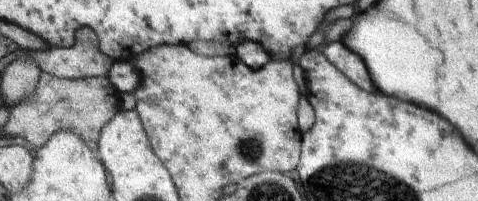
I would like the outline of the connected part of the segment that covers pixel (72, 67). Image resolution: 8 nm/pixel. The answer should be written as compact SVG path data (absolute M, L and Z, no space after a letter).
M90 27L77 29L73 47L35 50L33 59L42 71L72 79L103 76L117 62L99 49L98 37Z

